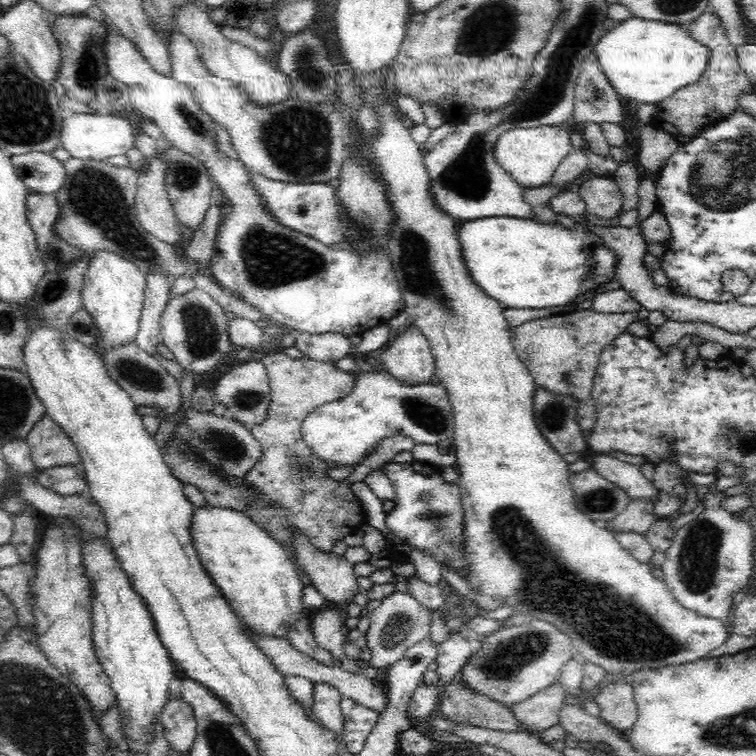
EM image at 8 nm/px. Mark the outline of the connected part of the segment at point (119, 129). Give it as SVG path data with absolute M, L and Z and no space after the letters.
M74 114L64 118L60 131L60 146L80 160L106 161L113 156L126 155L134 146L134 131L124 114Z

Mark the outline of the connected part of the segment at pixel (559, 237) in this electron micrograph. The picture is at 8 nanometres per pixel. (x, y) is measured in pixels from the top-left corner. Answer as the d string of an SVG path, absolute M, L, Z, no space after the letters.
M510 216L478 218L458 227L457 237L470 278L505 308L539 309L564 305L572 308L578 295L615 280L616 255L587 229L568 229L558 223L542 223L534 218Z

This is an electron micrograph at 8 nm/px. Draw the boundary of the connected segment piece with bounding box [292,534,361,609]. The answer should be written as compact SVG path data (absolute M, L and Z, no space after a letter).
M296 534L292 545L298 567L324 596L326 604L342 609L349 602L354 603L354 597L361 590L353 572L353 565L347 562L344 555L319 552L303 534Z

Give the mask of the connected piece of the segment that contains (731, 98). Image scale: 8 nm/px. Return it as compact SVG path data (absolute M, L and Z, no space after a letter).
M708 8L686 27L692 39L704 44L704 47L712 52L708 60L708 68L698 82L684 86L684 89L658 102L656 114L649 123L649 126L665 130L681 144L690 142L706 126L712 126L713 123L721 122L722 119L732 115L740 108L738 96L752 94L755 87L755 84L750 83L747 75L740 69L738 54L728 41L721 20L715 15L715 12Z

